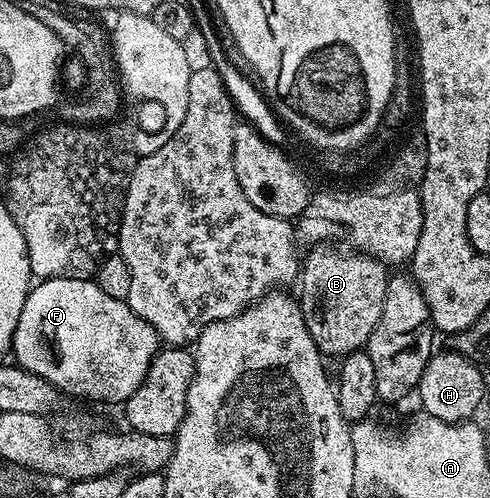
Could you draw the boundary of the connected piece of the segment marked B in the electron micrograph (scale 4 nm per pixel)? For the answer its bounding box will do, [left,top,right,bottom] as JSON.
[298,242,389,358]

